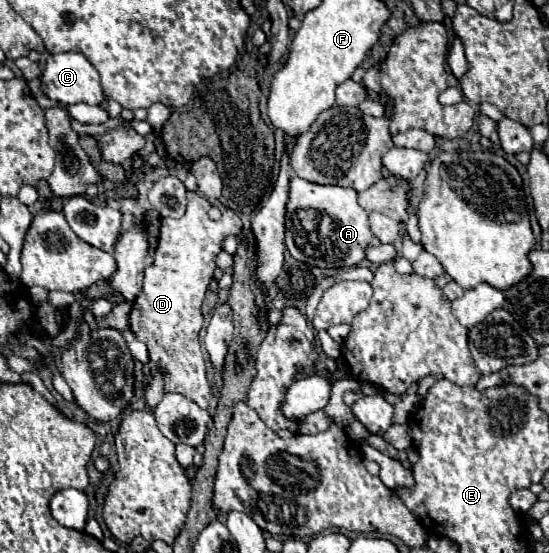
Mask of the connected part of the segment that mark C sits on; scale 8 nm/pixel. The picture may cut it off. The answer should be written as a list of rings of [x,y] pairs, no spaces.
[[[79,52],[49,54],[41,78],[41,88],[51,100],[63,104],[101,104],[105,100],[99,72]]]

